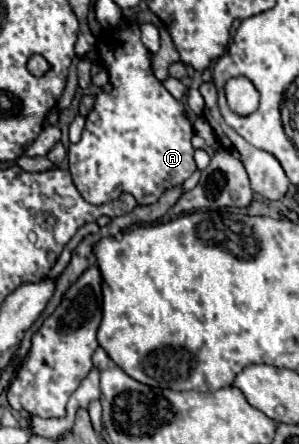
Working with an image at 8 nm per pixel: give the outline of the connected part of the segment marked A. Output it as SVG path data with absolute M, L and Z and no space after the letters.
M138 25L102 39L98 57L104 61L114 89L96 95L82 139L68 149L74 185L94 205L108 203L122 191L132 193L140 205L156 203L166 189L182 185L196 171L190 143L194 129L184 115L186 107L152 75L150 53L140 41Z

